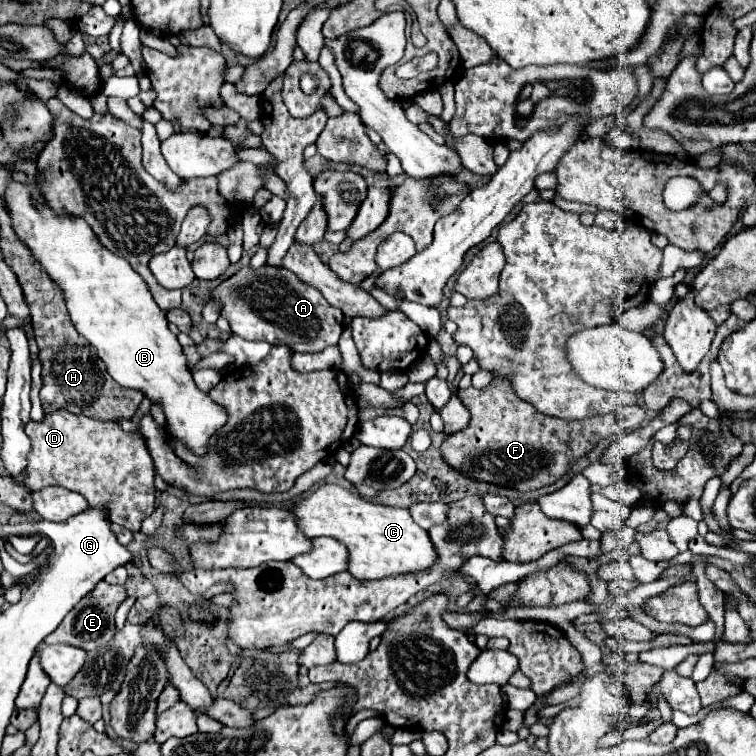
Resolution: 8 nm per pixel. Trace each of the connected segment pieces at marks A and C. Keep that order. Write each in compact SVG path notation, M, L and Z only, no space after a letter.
M246 265L212 289L210 301L220 305L220 315L230 321L232 333L242 339L290 345L300 353L314 353L328 345L336 345L344 331L344 313L332 307L318 289L306 285L284 267L262 265L252 269Z
M326 483L312 495L288 507L298 529L306 537L332 537L348 549L348 571L356 579L378 579L398 573L422 571L436 561L428 533L414 523L408 509L364 501L340 485Z

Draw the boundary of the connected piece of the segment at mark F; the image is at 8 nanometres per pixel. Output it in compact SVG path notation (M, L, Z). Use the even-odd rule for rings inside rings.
M496 377L484 389L458 389L456 395L464 407L470 409L470 423L466 429L450 435L444 441L442 455L446 463L474 479L514 487L518 491L540 489L554 483L602 437L610 437L626 429L636 429L644 421L644 409L638 405L620 407L612 413L580 421L548 417L538 413L528 401L520 399L508 377Z

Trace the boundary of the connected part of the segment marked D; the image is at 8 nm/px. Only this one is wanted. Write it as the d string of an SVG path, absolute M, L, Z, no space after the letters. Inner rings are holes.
M66 409L46 413L42 421L28 421L26 433L32 439L24 479L28 489L58 485L78 491L90 505L106 505L110 521L130 531L140 531L140 523L154 513L154 465L136 433L124 433L116 421L104 423Z

